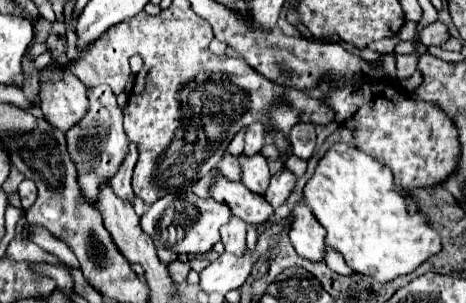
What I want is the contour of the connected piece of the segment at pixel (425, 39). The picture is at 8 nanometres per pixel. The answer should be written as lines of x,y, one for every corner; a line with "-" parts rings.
434,22
430,26
426,26
422,30
422,44
424,46
442,46
448,38
450,38
450,32
448,32
448,26
442,24
442,22

